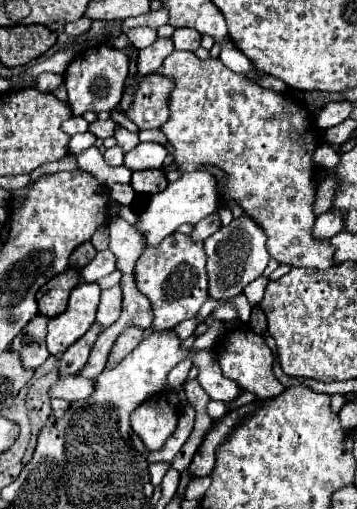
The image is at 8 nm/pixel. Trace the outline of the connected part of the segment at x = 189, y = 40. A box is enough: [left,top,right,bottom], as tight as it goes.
[172,28,200,50]

